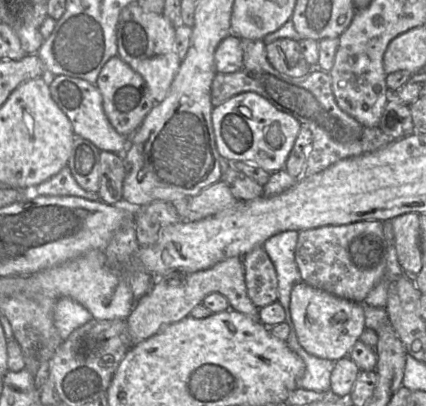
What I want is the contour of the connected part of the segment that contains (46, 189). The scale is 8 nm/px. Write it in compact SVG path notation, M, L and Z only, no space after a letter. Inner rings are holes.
M67 165L50 179L28 189L39 196L76 196L90 201L100 201L98 193L85 191L79 186Z

